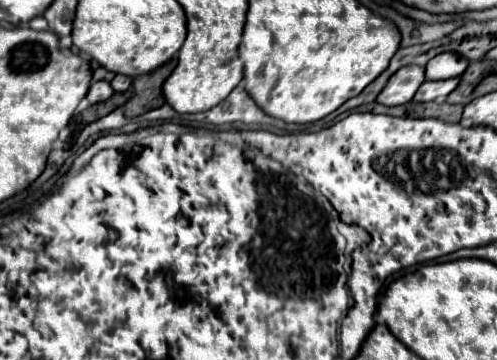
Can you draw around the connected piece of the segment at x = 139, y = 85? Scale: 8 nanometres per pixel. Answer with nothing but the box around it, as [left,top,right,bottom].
[123,58,177,118]

